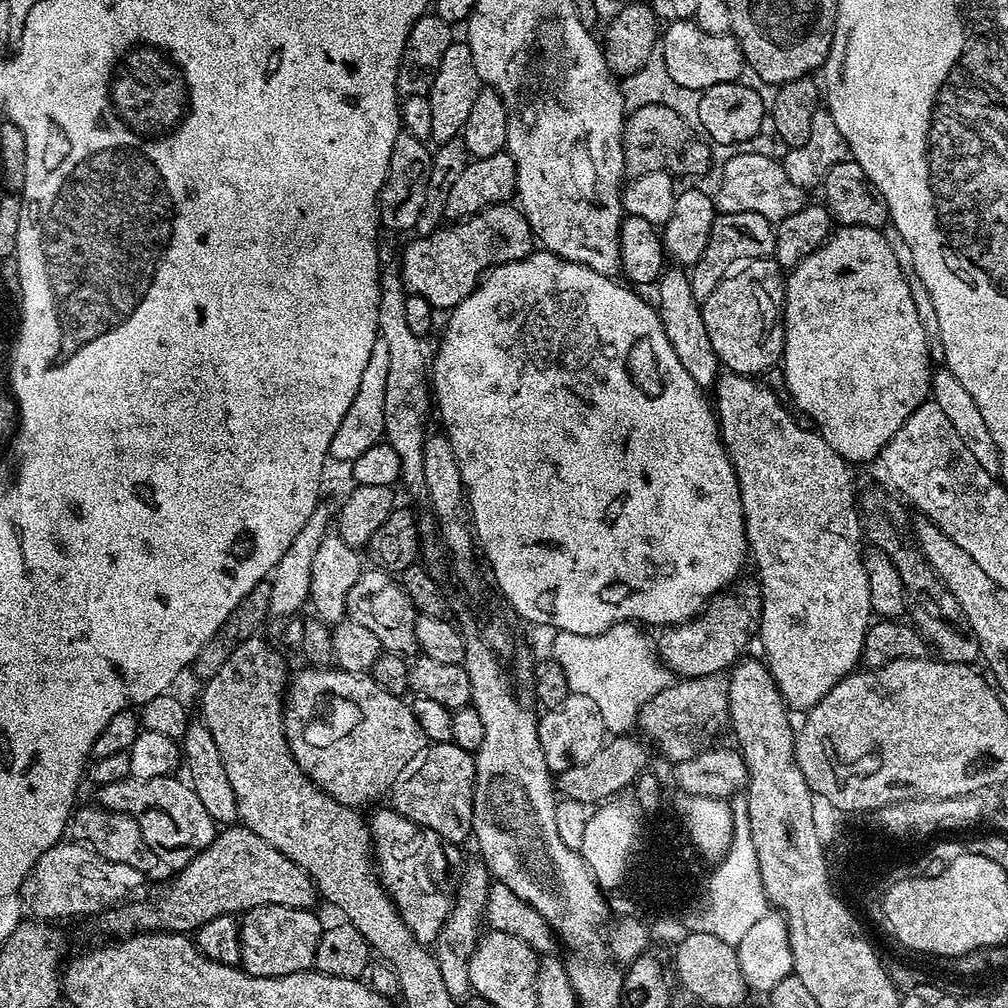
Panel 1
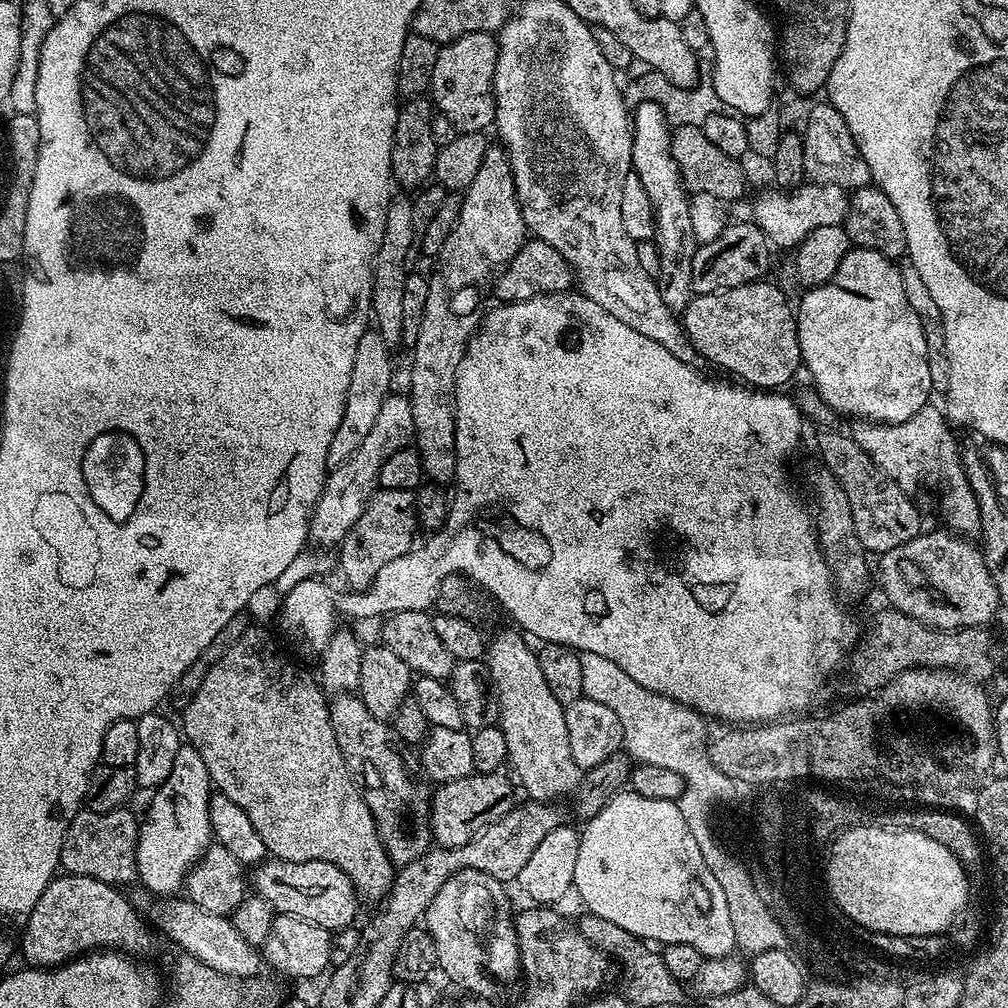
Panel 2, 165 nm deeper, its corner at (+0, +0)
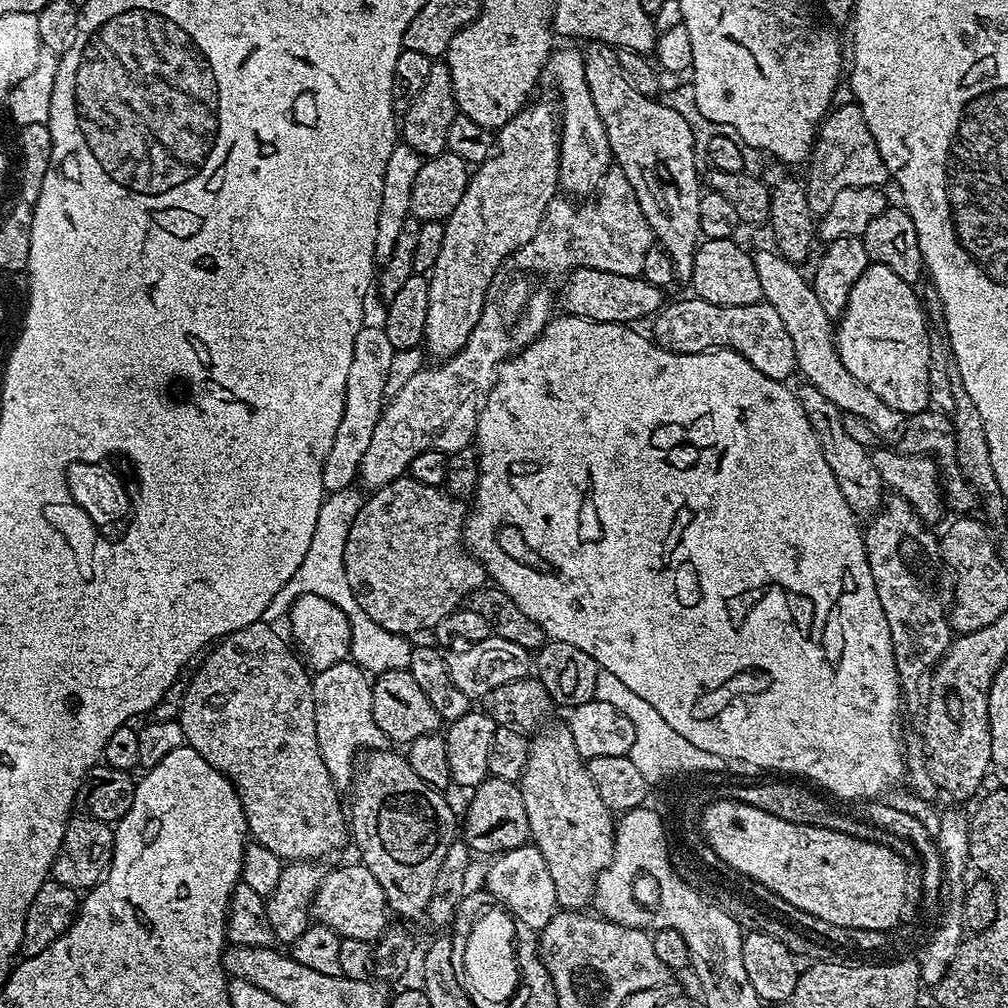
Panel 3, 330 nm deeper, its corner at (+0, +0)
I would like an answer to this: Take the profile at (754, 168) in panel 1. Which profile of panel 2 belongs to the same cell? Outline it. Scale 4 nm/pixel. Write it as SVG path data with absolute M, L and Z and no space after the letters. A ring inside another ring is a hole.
M805 182L799 188L781 190L775 186L759 193L756 200L756 227L764 232L769 245L780 248L795 249L802 243L810 230L818 230L818 226L834 226L843 224L848 213L849 193L837 184L813 184Z

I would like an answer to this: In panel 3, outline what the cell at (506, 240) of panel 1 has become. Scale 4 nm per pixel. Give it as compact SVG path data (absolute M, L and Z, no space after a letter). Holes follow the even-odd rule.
M577 268L563 281L558 292L558 304L565 313L594 322L635 325L635 320L647 321L666 303L665 289L646 282L644 277L610 274L606 270Z

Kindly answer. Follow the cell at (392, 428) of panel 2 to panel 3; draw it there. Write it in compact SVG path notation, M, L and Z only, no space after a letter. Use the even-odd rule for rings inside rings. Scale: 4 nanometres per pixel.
M619 166L608 169L591 202L577 203L580 204L577 208L571 203L575 204L568 198L551 200L538 226L538 234L534 234L534 238L530 238L526 246L522 246L517 252L504 259L486 290L478 326L470 330L470 338L466 338L466 346L462 346L462 350L458 350L458 354L454 354L450 359L433 363L433 368L425 366L418 370L418 374L410 374L402 390L398 390L398 394L387 397L378 426L374 426L374 435L370 437L370 447L362 457L358 480L365 489L366 487L368 490L381 488L397 480L399 476L405 475L410 462L414 462L418 454L426 454L426 450L438 450L451 454L469 447L475 441L480 411L484 409L484 399L488 397L494 386L497 370L500 369L501 364L517 356L544 333L544 328L554 316L552 304L554 308L558 281L569 275L568 264L572 264L573 269L593 268L623 276L640 275L642 258L646 258L646 250L654 246L654 237L646 222L646 214L642 214L642 206L638 206L634 186L626 182L626 174L622 174Z

